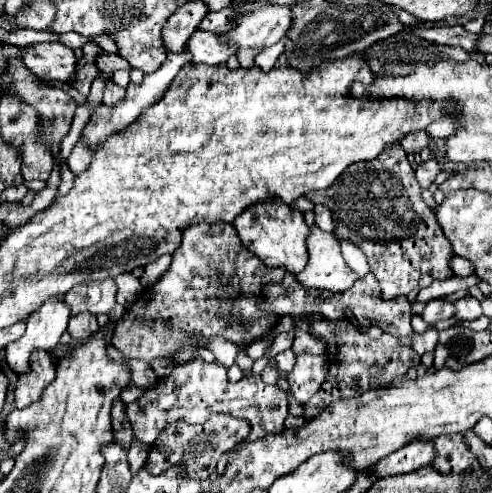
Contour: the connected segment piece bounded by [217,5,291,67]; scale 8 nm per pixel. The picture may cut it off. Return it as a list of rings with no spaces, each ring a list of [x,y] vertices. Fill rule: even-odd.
[[[255,5],[249,15],[237,19],[233,29],[217,33],[221,41],[237,45],[237,59],[243,67],[251,67],[255,57],[277,43],[291,25],[291,11],[283,5]]]

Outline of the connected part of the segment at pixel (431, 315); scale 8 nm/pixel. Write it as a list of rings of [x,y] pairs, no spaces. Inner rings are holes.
[[[433,299],[433,301],[427,303],[427,307],[425,307],[421,317],[423,317],[425,323],[437,323],[441,319],[451,319],[453,315],[455,315],[453,303],[443,303],[443,301]]]

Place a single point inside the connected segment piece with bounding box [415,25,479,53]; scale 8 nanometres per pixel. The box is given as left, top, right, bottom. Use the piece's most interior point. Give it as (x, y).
(457, 36)

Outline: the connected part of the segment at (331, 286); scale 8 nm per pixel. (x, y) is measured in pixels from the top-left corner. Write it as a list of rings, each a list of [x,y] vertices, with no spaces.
[[[311,225],[307,249],[307,267],[297,275],[305,287],[327,289],[333,293],[351,289],[351,285],[357,281],[357,275],[343,261],[339,241],[333,233],[325,233],[317,225]]]

